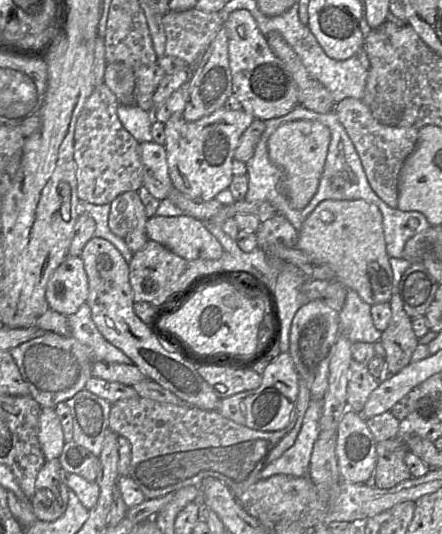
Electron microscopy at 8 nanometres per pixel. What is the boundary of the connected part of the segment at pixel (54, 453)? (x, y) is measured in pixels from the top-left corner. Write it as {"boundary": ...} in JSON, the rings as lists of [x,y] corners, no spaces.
{"boundary":[[[42,408],[38,439],[47,461],[59,457],[66,440],[60,420],[52,408]]]}

